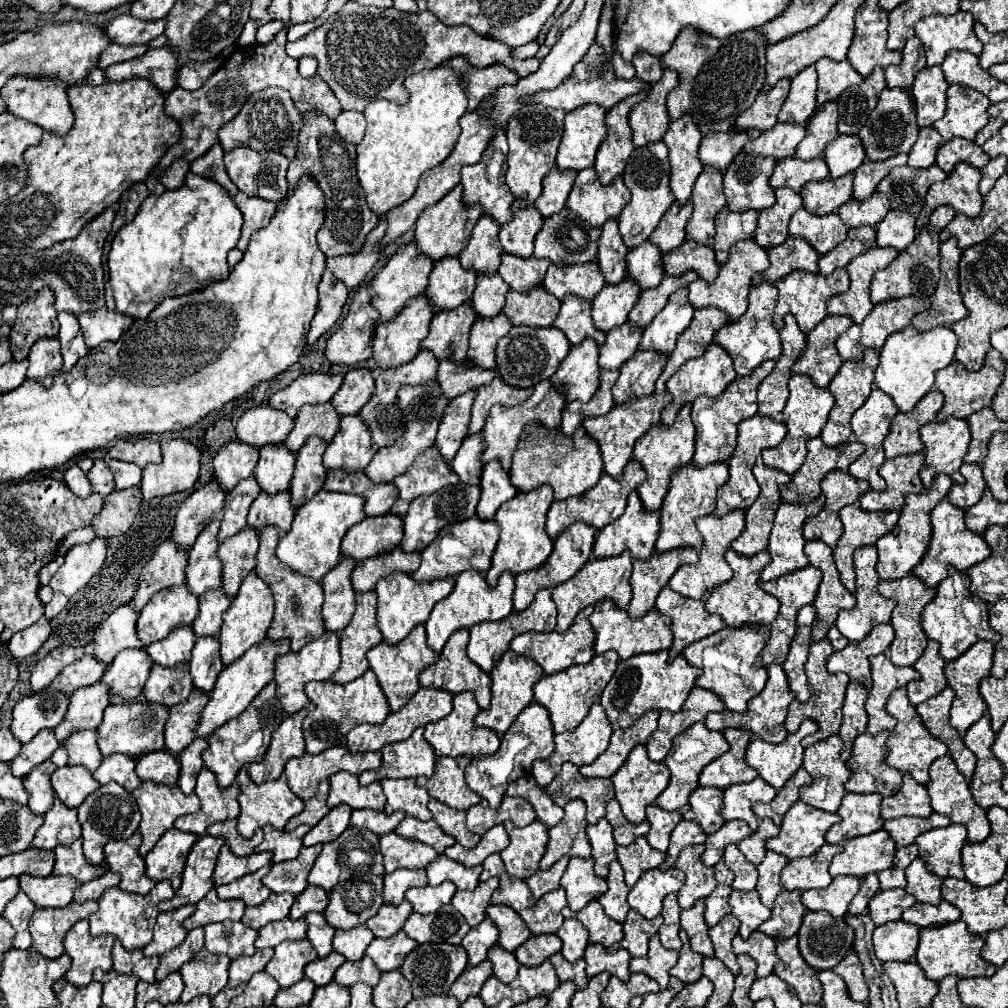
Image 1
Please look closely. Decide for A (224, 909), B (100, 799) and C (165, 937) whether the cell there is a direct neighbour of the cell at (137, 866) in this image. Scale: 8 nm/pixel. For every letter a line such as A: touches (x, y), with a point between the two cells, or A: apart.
A: apart
B: touches (114, 839)
C: apart

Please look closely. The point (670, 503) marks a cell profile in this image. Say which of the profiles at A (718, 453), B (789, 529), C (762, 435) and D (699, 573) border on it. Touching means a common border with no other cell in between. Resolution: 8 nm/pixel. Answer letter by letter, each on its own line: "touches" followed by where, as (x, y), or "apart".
A: touches (708, 463)
B: apart
C: touches (720, 486)
D: touches (698, 528)

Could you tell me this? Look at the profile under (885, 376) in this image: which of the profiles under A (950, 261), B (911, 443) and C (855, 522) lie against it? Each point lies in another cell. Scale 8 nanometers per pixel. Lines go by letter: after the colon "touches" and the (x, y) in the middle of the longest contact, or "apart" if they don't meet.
A: touches (929, 329)
B: touches (917, 403)
C: apart

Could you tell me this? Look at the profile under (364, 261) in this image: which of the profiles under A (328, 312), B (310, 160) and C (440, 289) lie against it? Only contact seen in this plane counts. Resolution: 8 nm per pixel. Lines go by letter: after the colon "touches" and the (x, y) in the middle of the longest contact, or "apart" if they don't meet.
A: touches (338, 278)
B: touches (363, 243)
C: apart

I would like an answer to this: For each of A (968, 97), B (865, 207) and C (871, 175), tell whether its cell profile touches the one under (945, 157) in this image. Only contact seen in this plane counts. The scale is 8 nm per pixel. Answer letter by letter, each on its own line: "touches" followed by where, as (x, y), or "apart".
A: touches (958, 137)
B: apart
C: apart

